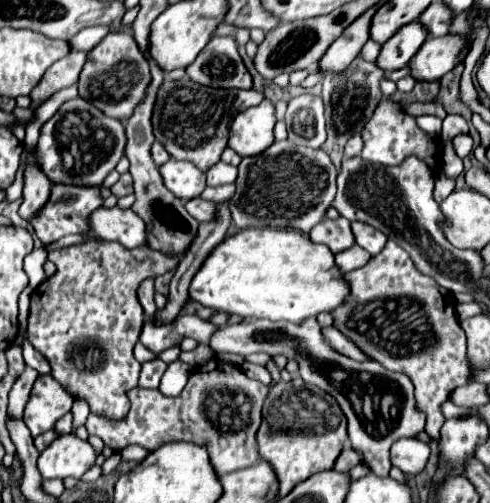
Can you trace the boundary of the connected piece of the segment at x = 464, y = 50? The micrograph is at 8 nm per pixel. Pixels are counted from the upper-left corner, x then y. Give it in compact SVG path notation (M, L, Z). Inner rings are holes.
M446 34L440 38L428 38L410 62L412 78L418 82L440 80L456 64L460 64L470 52L470 36Z

